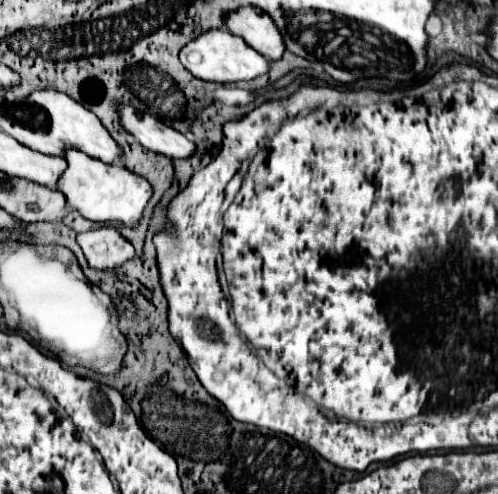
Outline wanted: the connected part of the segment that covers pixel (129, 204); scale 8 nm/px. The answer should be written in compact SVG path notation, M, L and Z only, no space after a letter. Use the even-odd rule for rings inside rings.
M76 149L68 151L68 169L58 181L56 189L64 191L66 201L72 209L84 215L90 221L98 223L122 223L130 229L138 227L144 217L144 211L152 199L152 185L144 177L136 177L122 165L104 165Z

